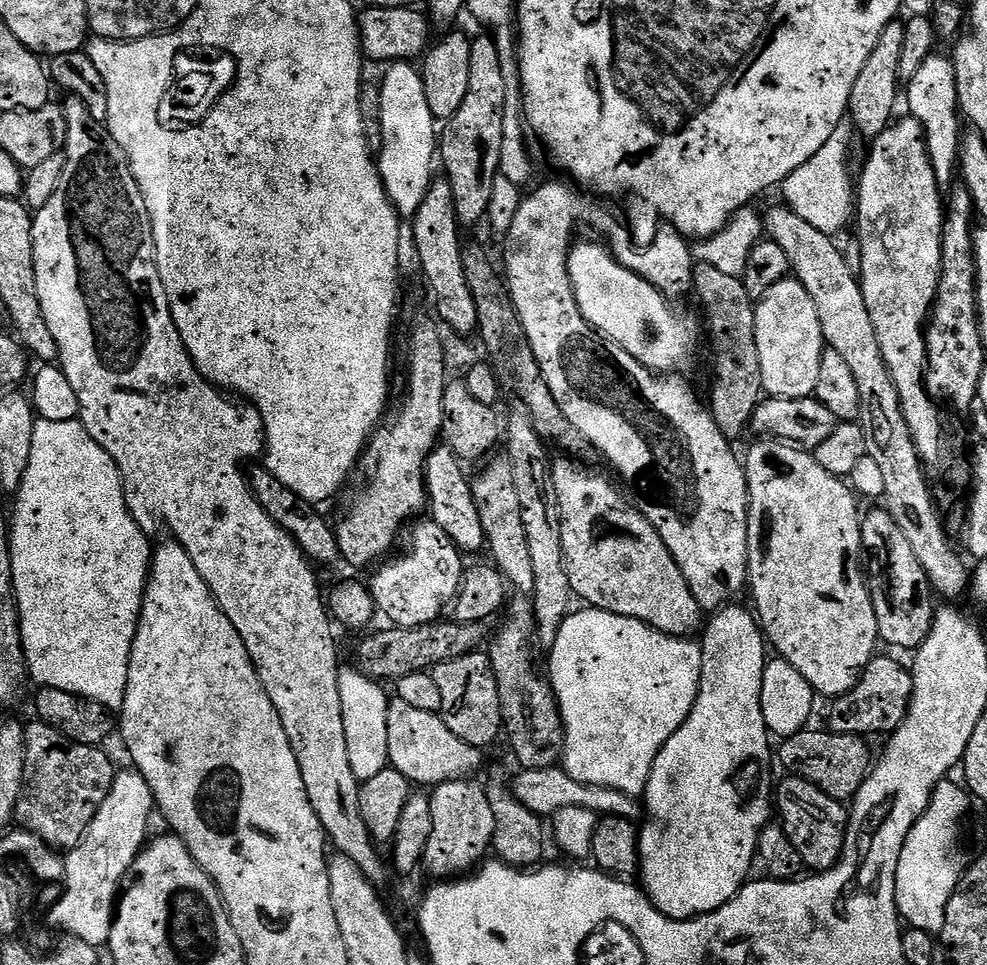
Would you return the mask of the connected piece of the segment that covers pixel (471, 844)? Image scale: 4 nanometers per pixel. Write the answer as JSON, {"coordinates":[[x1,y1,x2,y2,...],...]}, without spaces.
{"coordinates":[[465,778,435,785,430,792,430,815,434,817,434,830,430,833,430,842,426,842,422,868,436,876,432,878,452,878,467,873,487,857,484,855,489,855,494,838,494,810,490,806,487,787,481,781,479,784,476,778]]}

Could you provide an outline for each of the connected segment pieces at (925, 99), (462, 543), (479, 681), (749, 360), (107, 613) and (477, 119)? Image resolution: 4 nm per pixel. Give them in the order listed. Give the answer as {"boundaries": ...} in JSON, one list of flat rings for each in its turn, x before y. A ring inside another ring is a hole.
{"boundaries":[[[939,54,926,58,914,73,914,78,906,81,906,100,907,96,908,108,912,111,909,112,911,119,917,120,924,131,924,141,928,147,928,158,934,178,941,186,951,185,958,172,962,139,962,116,951,59,947,55]],[[438,446,430,454,424,467,424,485,428,491,427,507,430,509,430,518,446,534,461,553,476,552,485,547,482,518,478,518,478,506,474,506,474,494,469,477,464,477,465,465,446,446]],[[477,650,471,652,470,654,466,654,462,658,454,658,450,662,442,662,441,664,435,665,435,667,431,669,431,673,432,677,434,678,435,684,438,685,438,691,442,693,442,710,440,711,440,713,438,713,438,715,440,715,441,718,443,718,443,720,446,722,446,726,450,726,451,732,453,732,454,734,458,734,458,738,462,738,470,746,474,746,475,748,481,750,488,750,488,747,490,747,496,739,501,739,502,729,504,727,504,719,502,718,500,699,498,698,498,682,494,678,494,670,490,666,488,657,483,651]],[[696,264,692,270,692,286,694,296,704,307,708,348,712,351,712,397,706,400,706,408,718,430,722,430,729,442,736,442,744,431,749,431,754,410,765,395,756,345,756,304,746,294,741,277,725,274,714,266]],[[37,419,34,426,34,443,30,446,30,466,26,466,26,478,22,478,19,492,15,493,16,505,10,508,10,554,14,566,14,590,16,605,20,611,20,633,24,643,24,657,28,663,28,674,37,685,46,688,66,690,70,694,78,694,106,706,109,710,119,710,126,698,126,682,130,666,130,650,134,642,136,627,140,621,140,611,144,601,144,591,148,585,148,572,152,569,154,544,149,533,144,532,134,522,124,497,124,483,120,477,118,466,94,438,80,423,79,419,64,422,52,422]],[[480,35,484,36,475,37,470,46,470,87,466,90,466,99,462,101,462,106,458,106,458,114,454,114,454,118,447,120,438,136,438,160,439,163,444,163,443,175,450,182,450,190,454,190,454,210,461,229,464,230,474,227,479,220,481,223,487,217,488,207,490,206,490,190,494,187,494,178,500,171,500,159,502,158,502,118,504,117,504,103,506,102,506,78,502,74,502,62,495,40,492,39,491,35]]]}

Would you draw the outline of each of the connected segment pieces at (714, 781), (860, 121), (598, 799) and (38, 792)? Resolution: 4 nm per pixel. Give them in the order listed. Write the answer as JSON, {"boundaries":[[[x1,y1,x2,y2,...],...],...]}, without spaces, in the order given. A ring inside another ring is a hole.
{"boundaries":[[[732,602,713,611,710,619,703,625,702,637,704,636,704,640,702,639,700,644,702,674,700,675,700,689,696,695,696,701,692,707,692,712,686,718,686,722,682,722,682,726,678,726,678,730,674,730,670,742,666,742,666,746,662,746,658,758,654,758,654,766,650,770,648,785,642,797,646,816,649,816,652,821,645,828,641,827,638,832,638,843,640,845,638,876,639,879,644,879,642,888,648,899,652,901,653,906,672,920,692,920,696,916,713,912,726,902,733,900,740,893,740,889,749,883,748,871,752,868,752,860,754,864,758,856,756,851,758,838,774,816,774,779,772,780,774,748,768,745,770,733,766,726,766,718,762,718,762,674,766,663,766,655,764,656,766,641,755,615,749,609,747,612,746,609,739,608,738,605,739,603]],[[899,19,890,21,878,38,878,46,866,58,866,66,862,66,862,74,858,74,858,82,854,82,854,90,850,90,848,116,857,133,865,136,868,142,881,136,893,123,892,111,896,108,896,99,902,96,902,81,898,74,898,65,902,62,902,38,904,25]],[[563,767,526,768,517,773,517,776,511,777,510,780,514,798,518,798,518,802,522,802,526,810,530,810,538,817,551,818,556,811,566,807,584,807,586,810,596,812,598,817,617,816,633,822,639,821,639,816,642,816,642,804,637,797,622,794,622,790,574,782,574,778,570,778,570,774,566,774]],[[29,723,24,733,26,734,26,774,22,798,16,807,15,823,23,831,35,834,51,848,57,850,77,848,90,822,94,822,94,814,98,814,102,802,106,802,106,794,110,794,118,771,117,765,112,765,112,760,103,752,105,750,103,747,74,742,58,730,51,728,49,724]]]}

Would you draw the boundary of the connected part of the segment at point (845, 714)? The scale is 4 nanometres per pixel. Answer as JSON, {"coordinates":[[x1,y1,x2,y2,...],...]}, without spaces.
{"coordinates":[[873,656,860,680,847,692,831,701,827,727,843,736,872,738,875,732,891,734,906,718,912,701,912,673,892,656]]}

